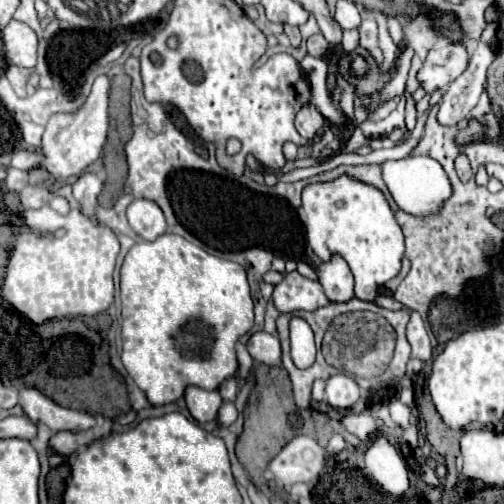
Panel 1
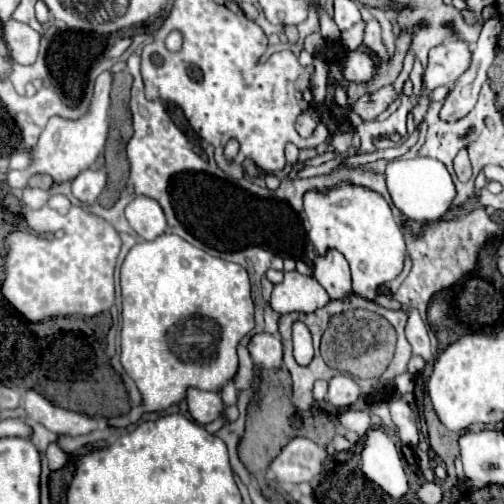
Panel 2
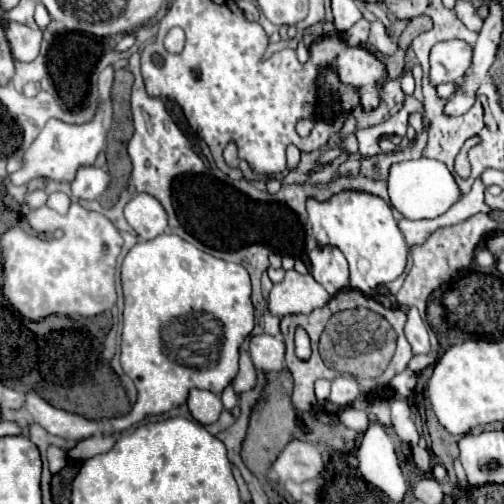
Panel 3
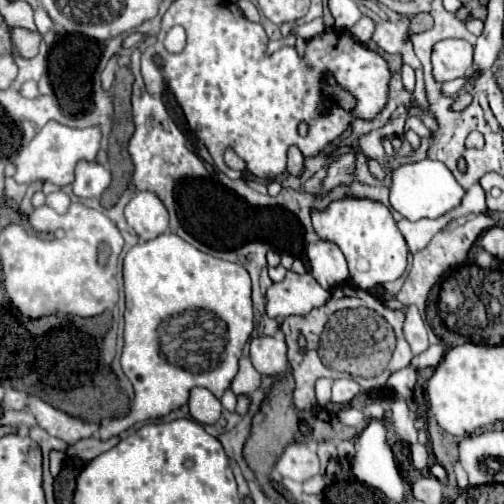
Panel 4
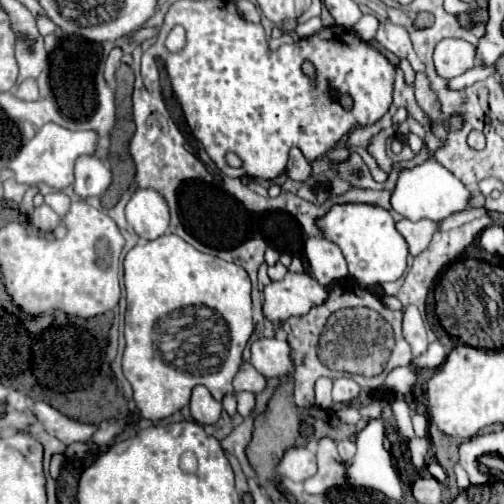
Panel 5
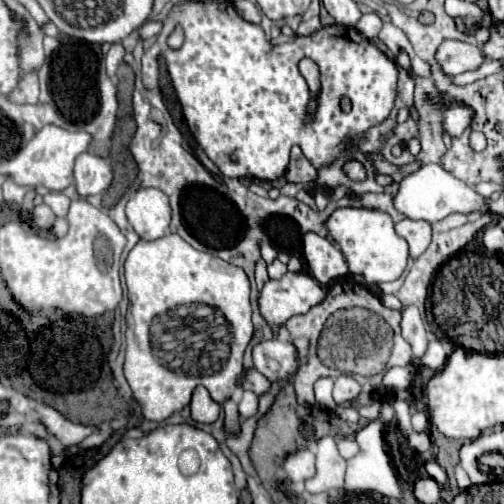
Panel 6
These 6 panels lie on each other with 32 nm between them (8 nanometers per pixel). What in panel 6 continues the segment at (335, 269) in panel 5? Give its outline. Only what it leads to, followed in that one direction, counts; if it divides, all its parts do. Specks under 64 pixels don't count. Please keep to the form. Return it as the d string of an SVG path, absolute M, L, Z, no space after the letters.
M304 234L304 258L314 278L324 286L348 276L348 266L340 248L318 234Z

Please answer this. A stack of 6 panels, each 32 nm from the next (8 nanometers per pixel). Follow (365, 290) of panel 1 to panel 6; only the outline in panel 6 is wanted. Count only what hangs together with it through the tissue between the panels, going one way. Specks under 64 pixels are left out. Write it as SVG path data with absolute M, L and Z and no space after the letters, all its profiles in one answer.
M336 208L326 220L328 238L334 240L350 268L350 274L362 276L364 284L398 280L408 262L408 244L394 230L390 214L374 208Z

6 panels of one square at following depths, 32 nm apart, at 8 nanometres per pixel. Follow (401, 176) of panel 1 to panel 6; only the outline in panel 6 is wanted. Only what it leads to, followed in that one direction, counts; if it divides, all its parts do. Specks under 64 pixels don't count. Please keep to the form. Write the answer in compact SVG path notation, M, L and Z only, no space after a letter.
M422 164L416 172L406 174L400 184L398 184L398 192L394 196L394 208L398 212L402 212L406 218L410 220L428 220L428 222L438 222L442 218L446 218L448 214L454 212L474 212L474 210L482 210L486 214L492 214L484 202L484 198L472 190L468 184L464 184L462 180L454 178L450 172L446 172L440 164Z

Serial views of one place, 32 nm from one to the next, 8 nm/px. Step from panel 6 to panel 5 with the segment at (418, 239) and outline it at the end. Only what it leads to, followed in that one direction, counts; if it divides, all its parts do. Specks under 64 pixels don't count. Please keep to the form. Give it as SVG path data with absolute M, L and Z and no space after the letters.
M402 218L396 224L398 232L404 236L404 240L410 246L410 254L412 256L418 256L422 250L428 248L428 244L432 240L432 234L438 230L438 226L440 226L440 222L432 222L432 220L416 220L416 222L410 222L406 218Z

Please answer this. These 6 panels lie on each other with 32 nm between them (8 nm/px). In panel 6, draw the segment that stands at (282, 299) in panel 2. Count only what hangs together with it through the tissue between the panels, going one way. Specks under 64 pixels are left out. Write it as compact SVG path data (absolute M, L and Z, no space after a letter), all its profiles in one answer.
M286 272L280 280L270 280L260 292L260 314L270 326L282 326L288 318L306 314L326 298L326 290L316 278L304 272Z

